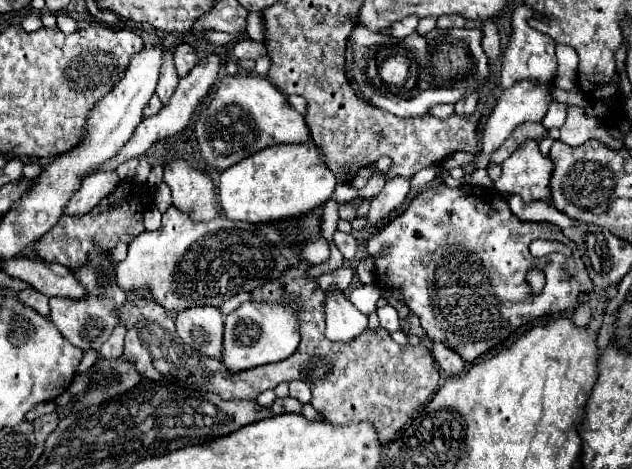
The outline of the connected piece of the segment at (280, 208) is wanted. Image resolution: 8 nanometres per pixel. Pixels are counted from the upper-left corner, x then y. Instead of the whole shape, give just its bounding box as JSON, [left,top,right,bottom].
[220,139,338,221]

